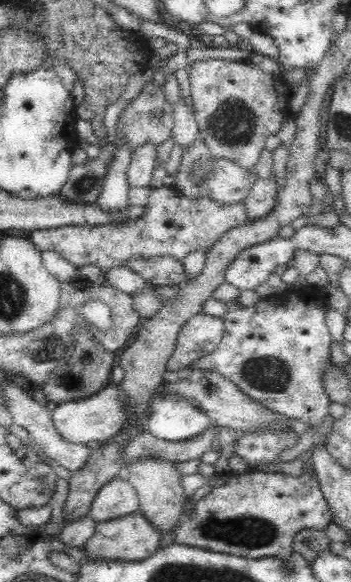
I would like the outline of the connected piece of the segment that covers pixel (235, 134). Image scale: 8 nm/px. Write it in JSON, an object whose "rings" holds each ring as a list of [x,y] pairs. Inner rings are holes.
{"rings":[[[216,58],[193,62],[189,67],[189,79],[200,136],[208,145],[212,159],[230,159],[241,167],[253,167],[261,155],[261,149],[265,147],[265,139],[278,133],[281,121],[291,115],[288,111],[290,85],[280,74],[267,74],[250,61]]]}

